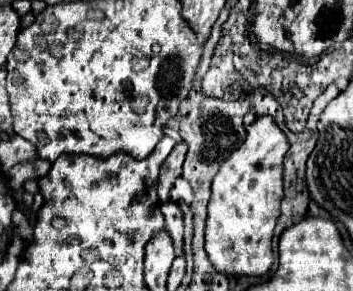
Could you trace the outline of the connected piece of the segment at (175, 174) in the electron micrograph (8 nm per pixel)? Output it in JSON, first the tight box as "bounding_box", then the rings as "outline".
{"bounding_box":[158,143,188,203],"outline":[[[176,143],[176,147],[172,149],[172,153],[166,157],[164,165],[160,167],[160,177],[158,177],[158,199],[164,203],[170,199],[168,191],[170,187],[174,185],[174,181],[180,177],[180,167],[184,163],[184,157],[186,157],[186,151],[188,151],[188,145],[186,143]]]}

